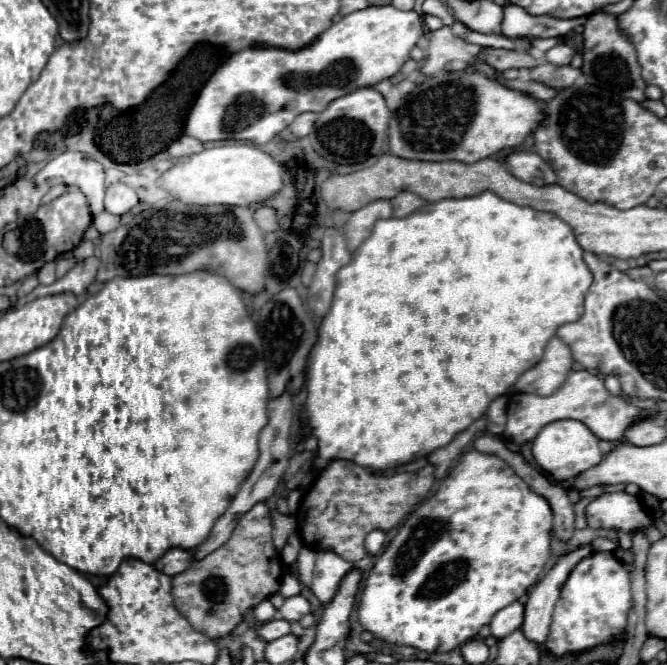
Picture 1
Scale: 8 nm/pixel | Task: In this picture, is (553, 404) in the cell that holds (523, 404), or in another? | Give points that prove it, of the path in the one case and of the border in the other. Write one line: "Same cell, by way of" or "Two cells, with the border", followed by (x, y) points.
Same cell, by way of (538, 405)

